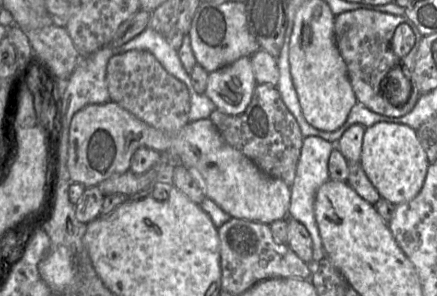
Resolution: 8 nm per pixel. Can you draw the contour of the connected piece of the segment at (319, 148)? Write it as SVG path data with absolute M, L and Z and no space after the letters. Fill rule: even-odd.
M308 136L303 138L303 145L299 162L297 165L296 176L291 186L291 199L289 206L289 217L302 223L310 233L313 242L313 259L310 263L311 272L316 270L316 264L326 257L319 233L318 225L314 214L314 202L316 192L321 185L330 179L328 161L331 151L336 144L331 143L318 136Z

